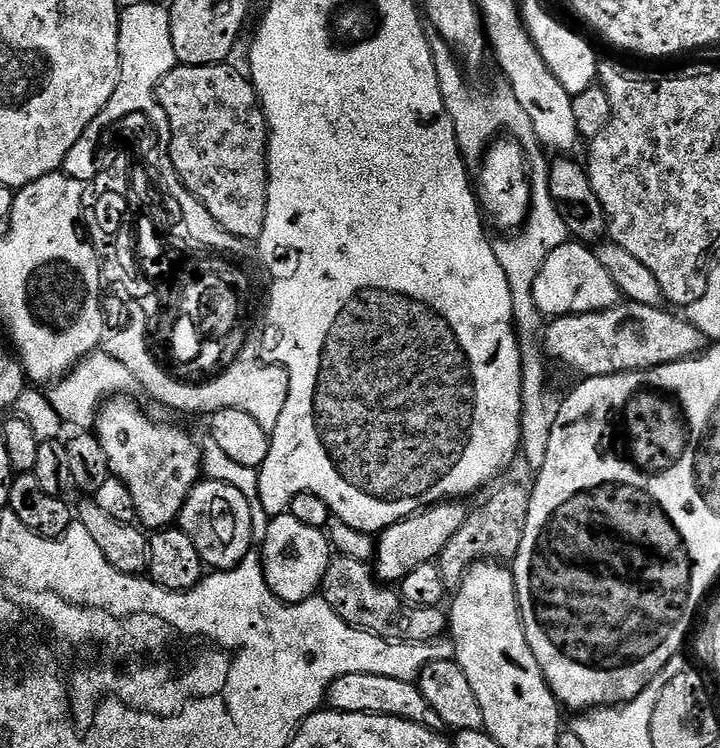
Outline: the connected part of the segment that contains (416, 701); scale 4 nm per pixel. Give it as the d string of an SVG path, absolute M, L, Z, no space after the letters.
M346 674L338 678L330 686L326 704L333 712L349 712L350 714L378 714L379 716L401 716L406 722L424 724L431 732L445 731L442 718L422 698L419 683L398 678L386 678L378 674Z

